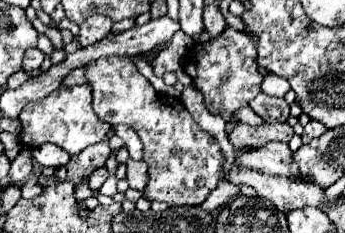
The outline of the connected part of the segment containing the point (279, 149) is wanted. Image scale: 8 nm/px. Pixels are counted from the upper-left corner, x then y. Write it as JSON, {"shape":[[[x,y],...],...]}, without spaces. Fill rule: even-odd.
{"shape":[[[271,141],[261,149],[243,151],[237,157],[237,163],[243,163],[245,167],[257,169],[265,175],[303,179],[297,163],[293,161],[293,151],[289,149],[287,143],[279,143],[279,141]]]}

